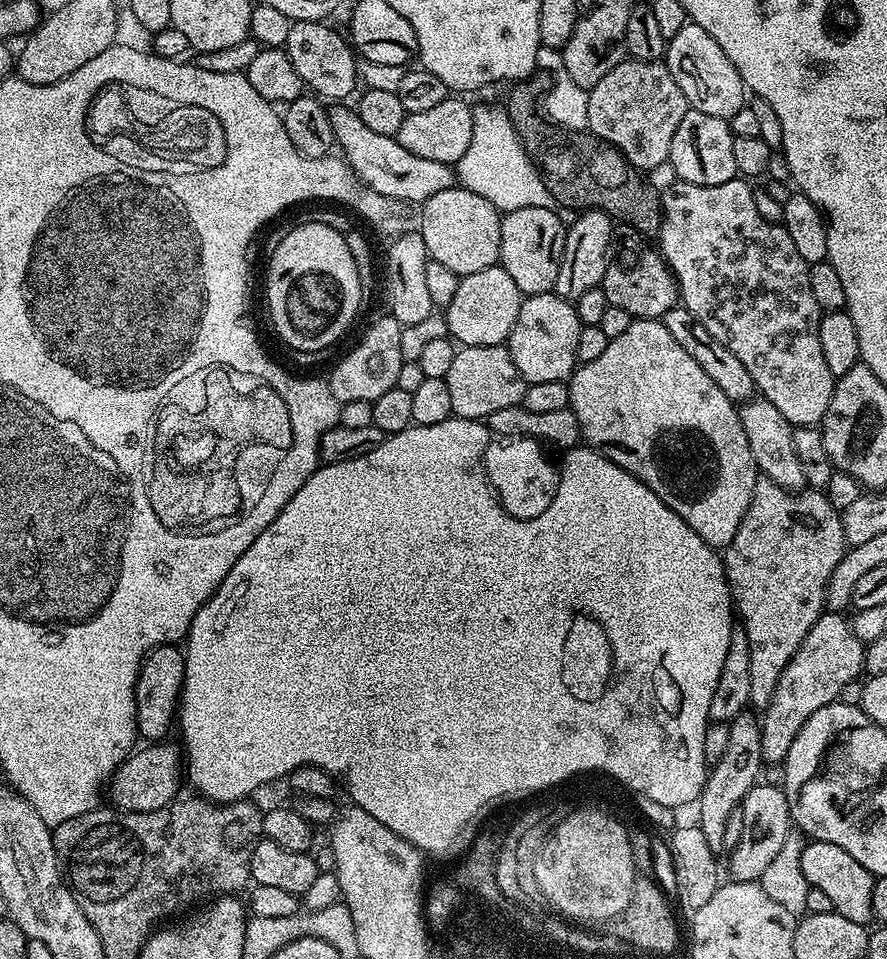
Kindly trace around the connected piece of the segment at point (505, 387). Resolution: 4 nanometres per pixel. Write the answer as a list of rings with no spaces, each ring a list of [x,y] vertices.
[[[504,344],[461,347],[444,381],[446,386],[450,386],[453,417],[461,420],[487,421],[488,416],[497,410],[506,410],[506,406],[520,404],[526,387],[522,374],[518,374],[514,366],[514,358],[510,358]]]

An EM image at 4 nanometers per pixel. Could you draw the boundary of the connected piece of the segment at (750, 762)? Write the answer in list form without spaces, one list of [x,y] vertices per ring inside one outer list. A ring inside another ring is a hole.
[[[746,710],[738,714],[728,724],[730,739],[725,753],[717,764],[711,765],[708,781],[700,795],[694,811],[698,819],[698,826],[702,834],[706,834],[706,842],[710,842],[710,850],[717,854],[725,851],[724,839],[726,838],[726,822],[730,814],[738,811],[743,804],[746,794],[750,794],[752,787],[761,779],[760,767],[765,767],[766,761],[762,754],[762,734],[760,733],[760,720],[751,716],[751,711]]]

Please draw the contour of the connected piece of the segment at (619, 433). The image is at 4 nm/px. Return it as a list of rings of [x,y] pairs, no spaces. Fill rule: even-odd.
[[[633,319],[632,324],[623,334],[618,334],[618,338],[609,340],[606,351],[598,358],[594,358],[594,362],[580,364],[567,381],[567,385],[568,402],[572,412],[578,418],[581,437],[591,447],[602,450],[604,456],[610,458],[610,462],[622,466],[622,470],[634,474],[634,478],[638,478],[646,486],[650,486],[650,490],[654,490],[654,494],[658,494],[658,498],[662,498],[662,502],[666,502],[666,506],[670,506],[670,510],[674,510],[674,514],[678,514],[678,518],[682,518],[688,523],[690,530],[694,530],[694,534],[698,534],[698,538],[702,538],[710,547],[717,550],[727,548],[734,538],[734,534],[738,534],[738,526],[742,526],[742,518],[746,514],[746,510],[750,506],[750,498],[754,494],[754,486],[758,479],[754,454],[750,454],[750,442],[746,442],[746,430],[742,430],[737,405],[730,398],[726,398],[726,394],[722,394],[722,390],[718,390],[714,378],[710,378],[710,374],[706,374],[706,370],[702,370],[702,366],[698,366],[698,362],[694,362],[694,358],[690,358],[690,354],[686,354],[686,350],[682,350],[682,346],[678,346],[678,341],[670,335],[670,330],[666,330],[663,319]]]

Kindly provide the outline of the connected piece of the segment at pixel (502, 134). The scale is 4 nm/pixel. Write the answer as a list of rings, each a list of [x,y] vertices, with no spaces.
[[[484,104],[473,111],[472,122],[470,146],[466,146],[466,154],[462,154],[462,158],[454,166],[454,176],[459,187],[486,198],[486,202],[490,202],[501,214],[522,210],[526,206],[557,211],[554,194],[550,194],[541,173],[520,143],[507,111],[503,107],[491,108]]]

